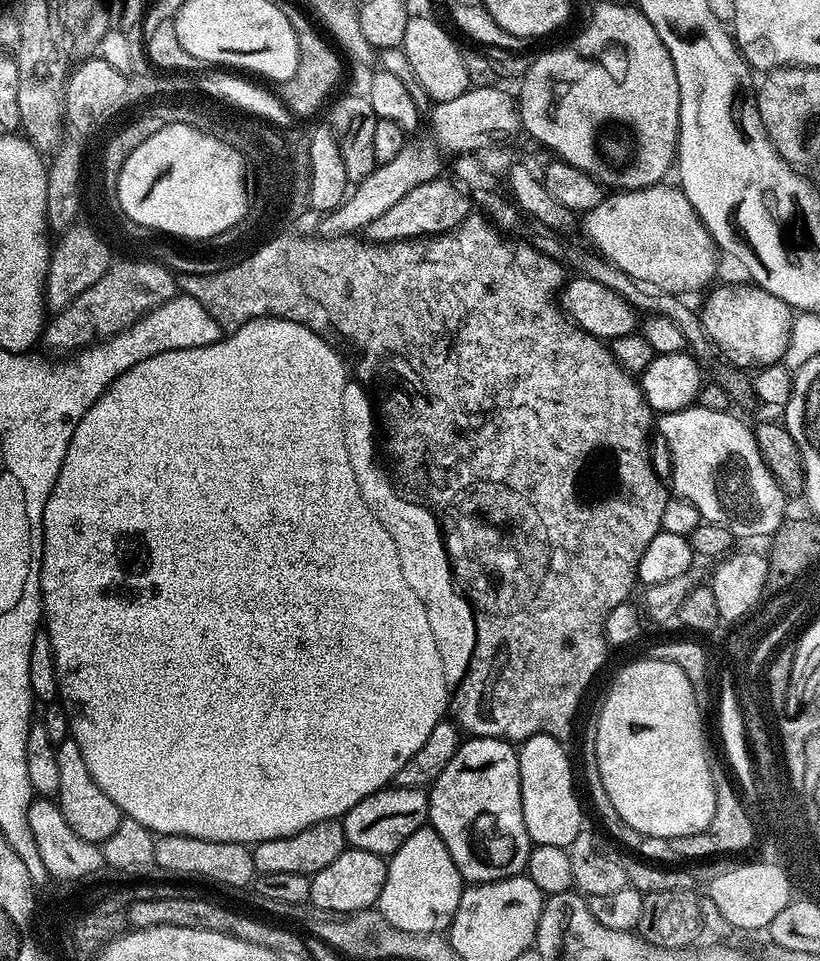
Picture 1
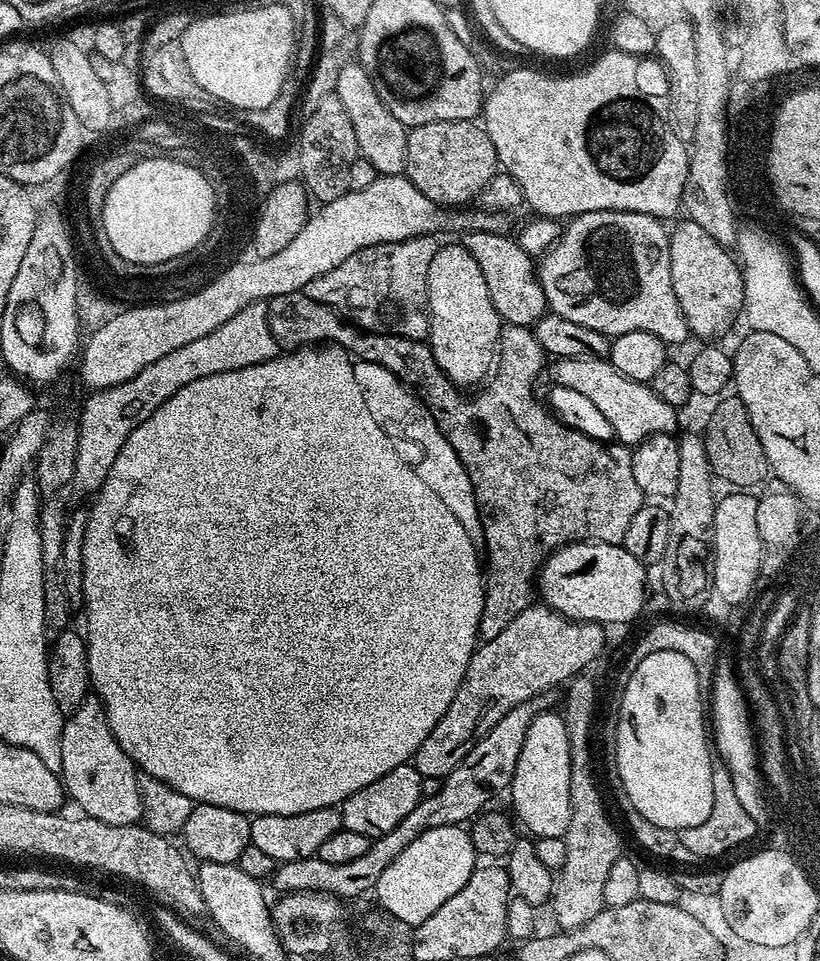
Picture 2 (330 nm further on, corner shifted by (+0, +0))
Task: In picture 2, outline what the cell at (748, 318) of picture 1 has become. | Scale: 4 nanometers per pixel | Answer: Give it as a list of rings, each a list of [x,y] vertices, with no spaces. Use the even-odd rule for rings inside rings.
[[[687,218],[681,220],[676,229],[671,229],[668,238],[674,298],[678,298],[687,331],[693,337],[720,336],[735,322],[736,315],[741,315],[744,273],[737,257],[719,245],[697,222]]]

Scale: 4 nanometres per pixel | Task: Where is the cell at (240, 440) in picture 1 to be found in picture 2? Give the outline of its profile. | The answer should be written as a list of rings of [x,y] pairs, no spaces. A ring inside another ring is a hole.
[[[305,346],[285,351],[273,360],[258,362],[242,370],[226,370],[222,374],[198,378],[190,382],[190,386],[182,386],[178,394],[162,402],[162,406],[158,406],[158,410],[147,416],[132,431],[130,438],[122,442],[122,450],[118,450],[118,456],[114,458],[114,464],[110,466],[102,486],[96,489],[94,499],[96,501],[93,502],[92,509],[87,509],[86,512],[85,536],[82,542],[82,615],[84,614],[84,624],[88,627],[88,678],[91,691],[104,706],[104,716],[118,746],[126,750],[128,757],[143,775],[166,782],[174,790],[186,794],[186,798],[196,804],[226,806],[249,817],[262,814],[302,814],[306,810],[339,806],[346,798],[350,798],[350,794],[362,790],[362,786],[370,786],[370,782],[378,782],[382,774],[390,774],[394,766],[409,763],[422,746],[422,742],[426,742],[430,730],[438,726],[450,702],[454,702],[454,694],[458,694],[458,686],[470,666],[470,658],[475,654],[480,640],[486,576],[486,564],[482,559],[480,515],[476,509],[472,483],[458,454],[454,454],[454,446],[450,446],[442,430],[438,430],[434,418],[416,397],[416,393],[406,387],[397,376],[390,374],[390,370],[374,366],[365,360],[352,359],[343,348]]]

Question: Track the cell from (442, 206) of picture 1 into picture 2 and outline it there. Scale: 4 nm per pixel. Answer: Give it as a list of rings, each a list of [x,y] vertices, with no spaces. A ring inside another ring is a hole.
[[[435,235],[412,236],[389,244],[375,244],[346,258],[326,274],[316,276],[306,285],[305,294],[314,302],[336,309],[357,328],[424,340],[428,334],[428,291],[426,274],[438,247]]]

